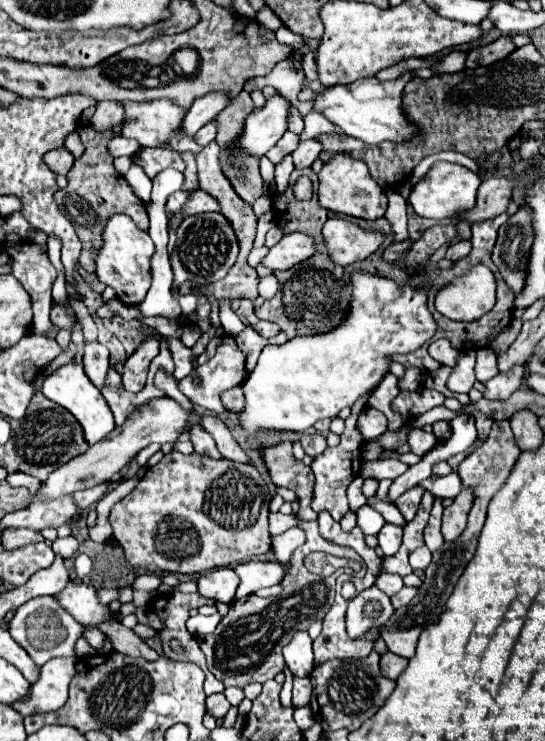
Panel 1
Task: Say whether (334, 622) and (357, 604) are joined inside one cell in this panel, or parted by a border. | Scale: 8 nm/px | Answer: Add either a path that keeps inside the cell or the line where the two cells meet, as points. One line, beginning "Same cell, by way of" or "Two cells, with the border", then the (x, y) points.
Two cells, with the border (349, 600), (345, 615), (348, 636), (356, 639), (369, 632), (369, 629), (377, 628), (378, 630)

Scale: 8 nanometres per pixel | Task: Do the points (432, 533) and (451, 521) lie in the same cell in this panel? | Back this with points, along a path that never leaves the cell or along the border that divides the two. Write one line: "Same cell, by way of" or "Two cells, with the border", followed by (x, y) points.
Two cells, with the border (444, 508), (441, 521), (441, 531), (444, 535), (445, 541)

